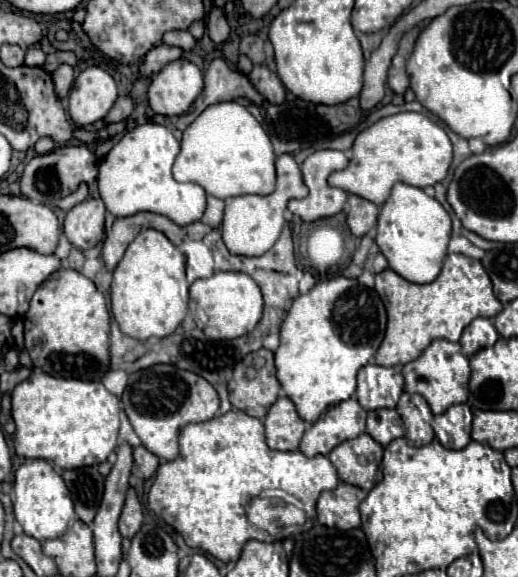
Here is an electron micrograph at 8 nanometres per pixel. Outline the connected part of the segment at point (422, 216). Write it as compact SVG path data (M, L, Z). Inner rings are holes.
M397 182L393 186L391 196L381 208L375 238L379 250L389 262L389 268L415 284L433 282L443 266L449 238L451 218L445 212L445 208L435 198L427 196L421 188Z

